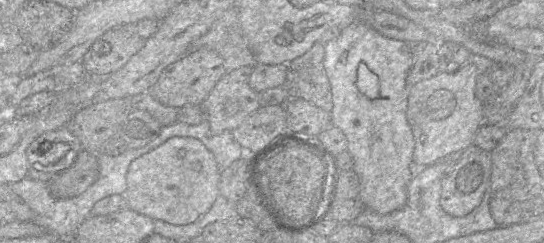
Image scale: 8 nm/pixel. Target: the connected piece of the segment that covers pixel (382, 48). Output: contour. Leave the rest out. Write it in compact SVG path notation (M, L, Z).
M355 22L341 30L339 36L324 45L323 65L329 79L333 108L330 112L332 126L339 128L348 141L352 155L352 170L358 175L358 199L365 209L378 214L389 214L407 202L407 187L412 180L411 164L415 148L413 133L406 119L408 105L407 75L412 66L411 45L390 39L364 22Z

